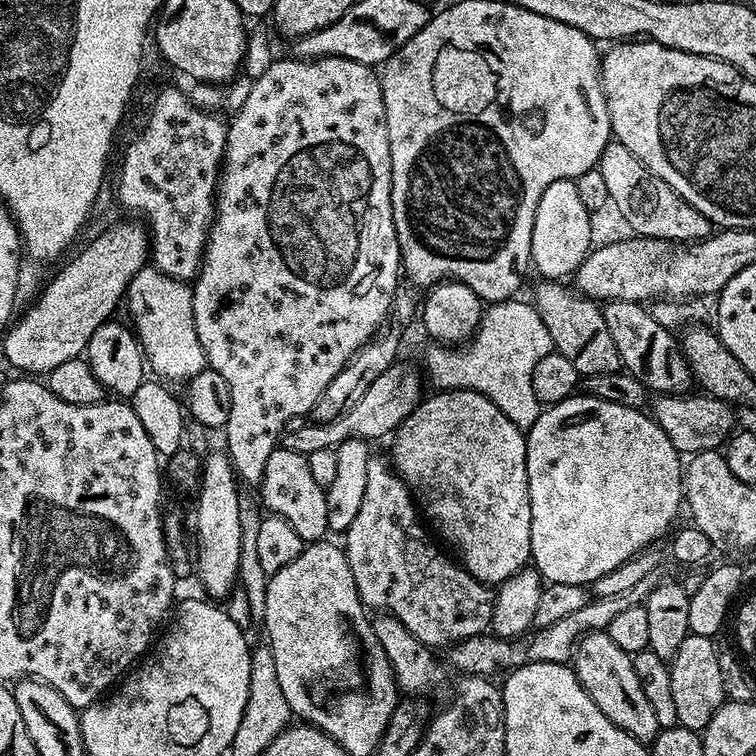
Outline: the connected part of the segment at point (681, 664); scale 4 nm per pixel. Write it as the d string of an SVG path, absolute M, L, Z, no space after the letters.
M689 634L686 642L678 646L678 654L674 654L670 662L669 674L677 725L688 728L692 732L703 733L710 718L714 718L716 711L726 703L724 675L717 641L711 636Z

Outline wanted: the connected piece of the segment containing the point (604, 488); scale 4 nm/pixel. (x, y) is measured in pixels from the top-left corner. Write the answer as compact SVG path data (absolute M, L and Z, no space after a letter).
M573 394L567 396L562 404L549 404L546 410L541 411L540 420L534 422L534 426L527 429L526 432L526 478L528 479L528 493L530 494L530 514L532 515L532 558L531 563L534 565L536 571L540 573L545 581L548 582L591 582L602 578L602 574L610 574L610 570L618 570L618 566L622 566L622 562L626 562L629 556L637 556L645 548L655 545L656 539L660 535L667 537L670 529L677 523L676 520L676 500L678 504L678 493L682 488L682 480L678 475L678 468L676 472L676 460L678 460L678 454L674 450L674 446L668 444L666 433L658 426L658 422L654 422L650 419L647 411L629 410L626 406L618 406L617 404L605 404L602 398L597 396L589 396L587 394Z

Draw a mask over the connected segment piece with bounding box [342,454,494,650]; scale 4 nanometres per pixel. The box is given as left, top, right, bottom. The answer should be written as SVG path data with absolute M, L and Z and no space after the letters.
M378 454L373 455L367 471L362 506L343 537L342 547L348 556L356 589L365 609L398 618L401 626L414 634L414 638L433 650L444 650L483 633L491 625L494 592L489 585L471 576L447 551L440 552L441 545L433 539L422 520L420 525L419 519L418 505L407 484L396 475L385 457L383 460Z

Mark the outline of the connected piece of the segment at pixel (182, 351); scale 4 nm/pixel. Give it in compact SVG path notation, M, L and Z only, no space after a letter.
M154 266L138 270L128 286L126 308L128 304L131 323L140 341L140 349L144 351L147 367L151 371L153 368L157 377L168 382L187 382L206 368L202 342L198 342L198 330L194 326L193 295L193 289L185 281L170 278Z

